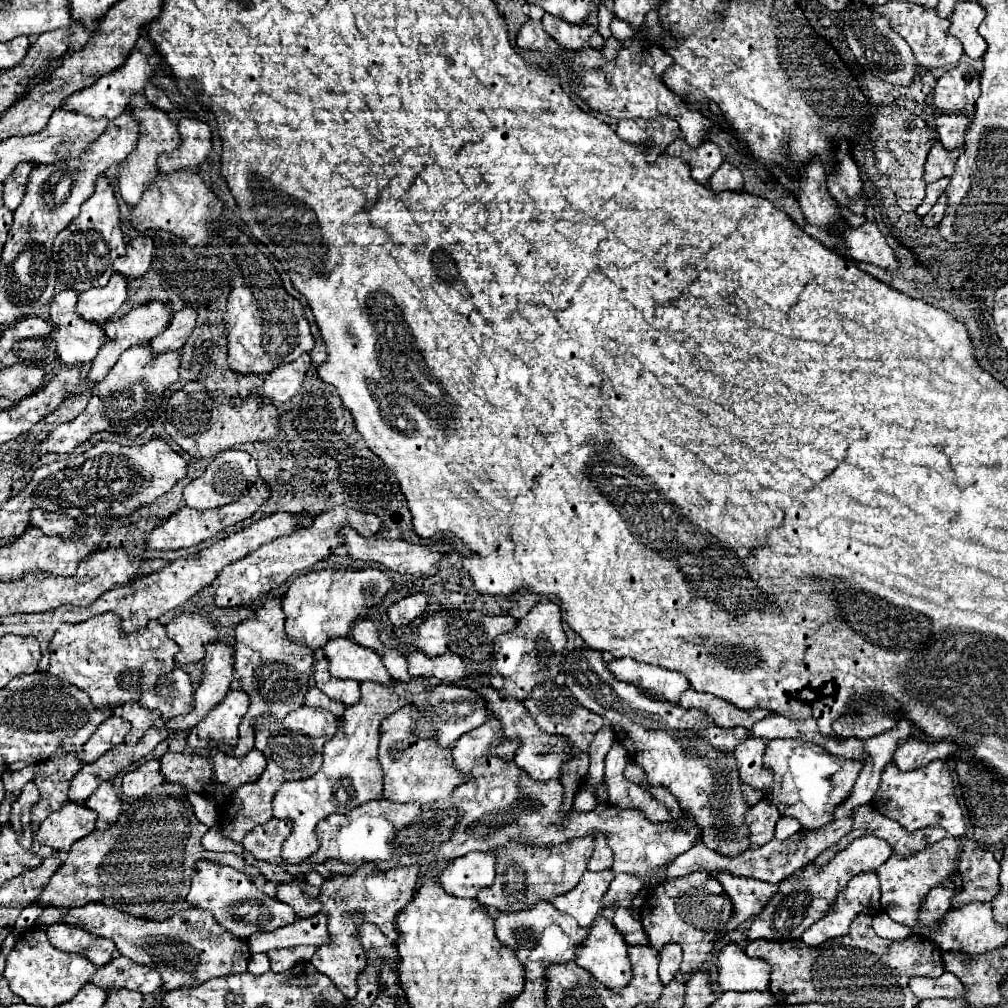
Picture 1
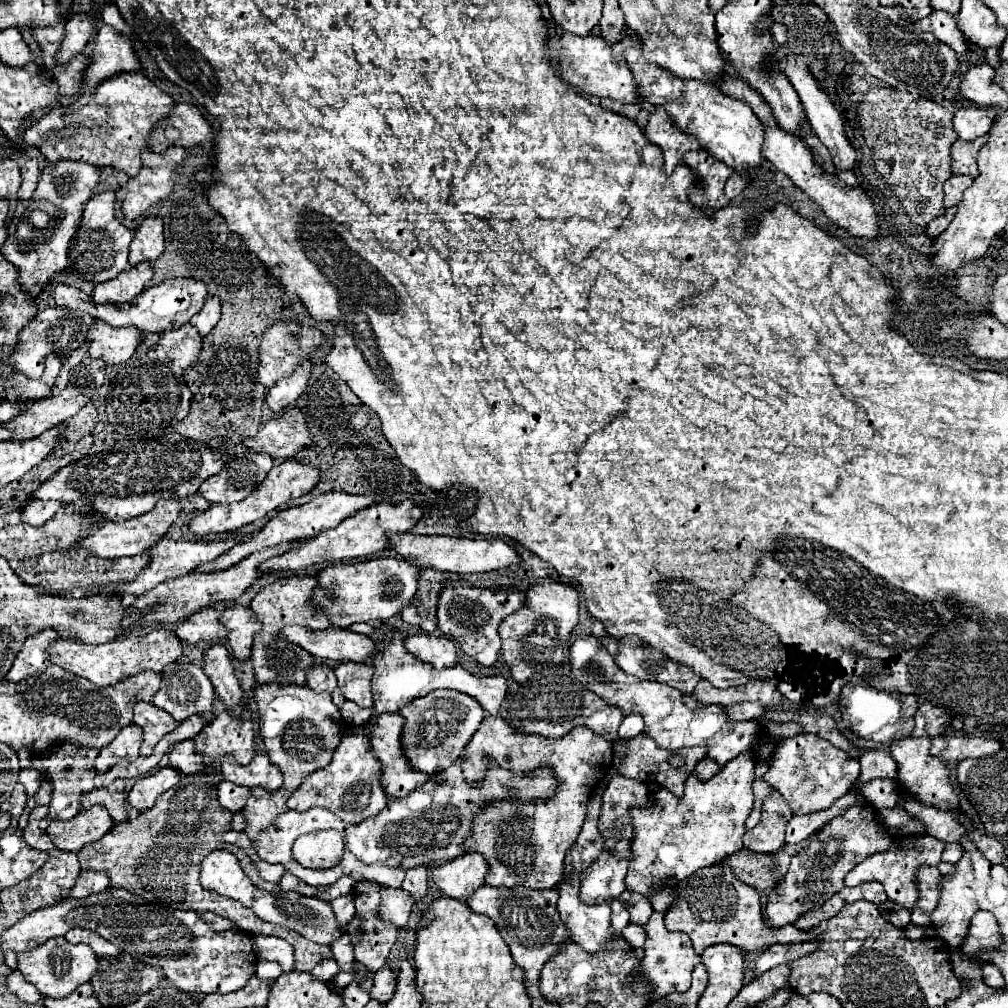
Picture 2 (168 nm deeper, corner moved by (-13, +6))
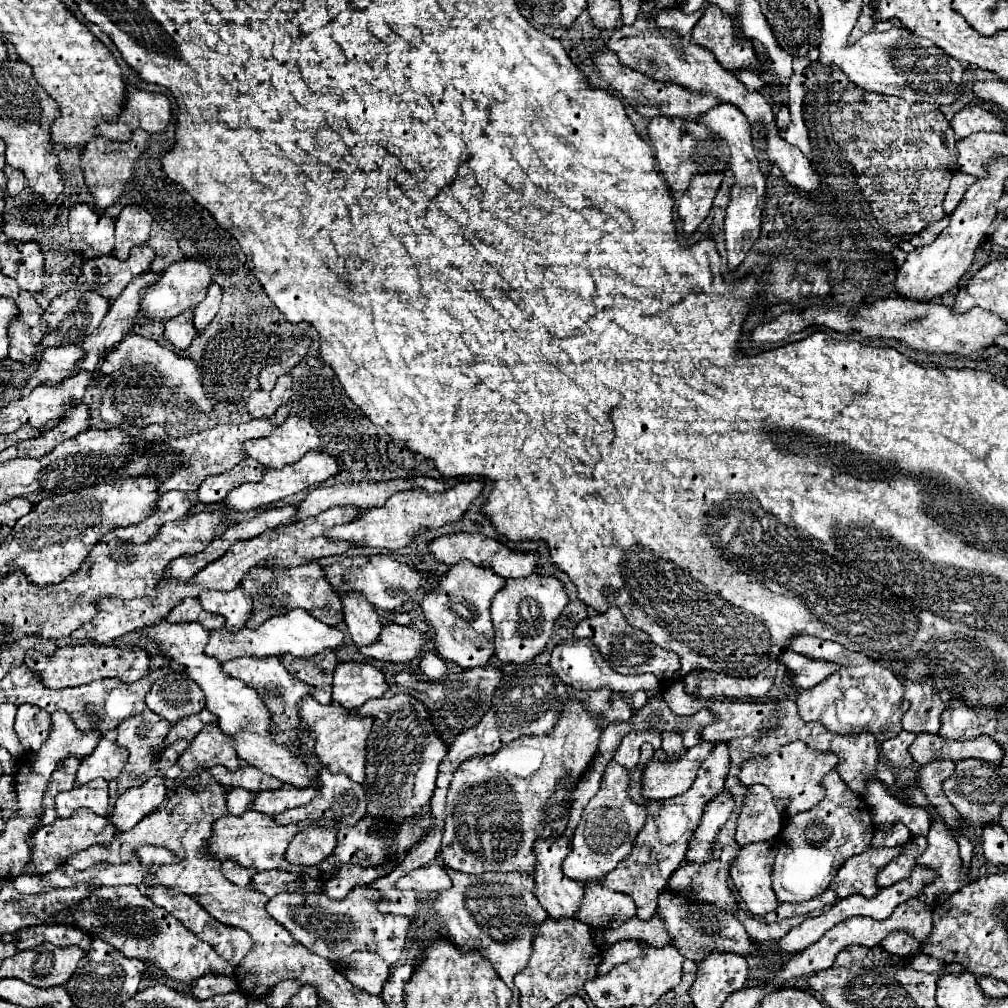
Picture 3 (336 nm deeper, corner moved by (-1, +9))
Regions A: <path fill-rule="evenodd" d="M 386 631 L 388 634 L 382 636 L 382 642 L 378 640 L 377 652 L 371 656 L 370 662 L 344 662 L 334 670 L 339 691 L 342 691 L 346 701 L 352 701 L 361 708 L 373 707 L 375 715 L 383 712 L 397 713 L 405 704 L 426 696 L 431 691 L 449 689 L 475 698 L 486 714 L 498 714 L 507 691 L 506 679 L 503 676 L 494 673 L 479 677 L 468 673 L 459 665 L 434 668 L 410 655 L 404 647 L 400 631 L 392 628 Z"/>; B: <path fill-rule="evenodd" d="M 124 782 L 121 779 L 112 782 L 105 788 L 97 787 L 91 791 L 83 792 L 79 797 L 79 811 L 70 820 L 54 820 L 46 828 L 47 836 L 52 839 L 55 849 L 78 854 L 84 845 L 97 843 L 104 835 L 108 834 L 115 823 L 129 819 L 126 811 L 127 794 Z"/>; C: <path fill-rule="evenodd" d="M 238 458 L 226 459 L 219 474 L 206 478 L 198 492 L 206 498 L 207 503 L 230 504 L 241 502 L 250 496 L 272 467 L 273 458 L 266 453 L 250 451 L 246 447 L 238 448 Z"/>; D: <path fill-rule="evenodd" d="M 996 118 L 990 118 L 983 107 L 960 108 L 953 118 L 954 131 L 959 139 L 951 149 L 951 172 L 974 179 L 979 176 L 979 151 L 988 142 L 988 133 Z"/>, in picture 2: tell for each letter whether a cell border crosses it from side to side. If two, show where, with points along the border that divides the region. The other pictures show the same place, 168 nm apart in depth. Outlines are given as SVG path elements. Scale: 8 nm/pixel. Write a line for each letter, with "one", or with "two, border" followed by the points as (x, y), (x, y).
A: two, border (369, 663), (374, 669), (370, 681), (373, 706)
B: two, border (79, 809), (95, 804), (101, 805), (115, 822)
C: one
D: two, border (987, 135), (984, 134), (971, 140), (959, 139)

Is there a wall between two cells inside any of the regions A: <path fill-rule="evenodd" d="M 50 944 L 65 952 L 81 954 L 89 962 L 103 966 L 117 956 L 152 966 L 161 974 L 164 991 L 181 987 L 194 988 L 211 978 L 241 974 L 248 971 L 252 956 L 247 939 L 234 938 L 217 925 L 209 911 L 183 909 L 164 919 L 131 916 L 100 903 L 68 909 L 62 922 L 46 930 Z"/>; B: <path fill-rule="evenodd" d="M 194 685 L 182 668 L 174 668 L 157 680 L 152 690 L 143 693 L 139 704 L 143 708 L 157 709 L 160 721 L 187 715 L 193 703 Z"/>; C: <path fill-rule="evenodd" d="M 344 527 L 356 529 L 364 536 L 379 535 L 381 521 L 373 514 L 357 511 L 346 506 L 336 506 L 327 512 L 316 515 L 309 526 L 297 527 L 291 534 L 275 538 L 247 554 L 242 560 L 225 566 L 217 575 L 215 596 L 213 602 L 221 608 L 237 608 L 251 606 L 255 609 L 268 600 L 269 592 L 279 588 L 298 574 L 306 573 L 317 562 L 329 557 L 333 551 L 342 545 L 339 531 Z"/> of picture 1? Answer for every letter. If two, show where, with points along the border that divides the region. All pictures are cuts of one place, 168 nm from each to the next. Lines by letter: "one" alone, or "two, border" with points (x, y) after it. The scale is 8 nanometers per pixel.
A: two, border (63, 919), (66, 923), (80, 925), (92, 933), (107, 937), (116, 948), (117, 954)
B: one
C: one

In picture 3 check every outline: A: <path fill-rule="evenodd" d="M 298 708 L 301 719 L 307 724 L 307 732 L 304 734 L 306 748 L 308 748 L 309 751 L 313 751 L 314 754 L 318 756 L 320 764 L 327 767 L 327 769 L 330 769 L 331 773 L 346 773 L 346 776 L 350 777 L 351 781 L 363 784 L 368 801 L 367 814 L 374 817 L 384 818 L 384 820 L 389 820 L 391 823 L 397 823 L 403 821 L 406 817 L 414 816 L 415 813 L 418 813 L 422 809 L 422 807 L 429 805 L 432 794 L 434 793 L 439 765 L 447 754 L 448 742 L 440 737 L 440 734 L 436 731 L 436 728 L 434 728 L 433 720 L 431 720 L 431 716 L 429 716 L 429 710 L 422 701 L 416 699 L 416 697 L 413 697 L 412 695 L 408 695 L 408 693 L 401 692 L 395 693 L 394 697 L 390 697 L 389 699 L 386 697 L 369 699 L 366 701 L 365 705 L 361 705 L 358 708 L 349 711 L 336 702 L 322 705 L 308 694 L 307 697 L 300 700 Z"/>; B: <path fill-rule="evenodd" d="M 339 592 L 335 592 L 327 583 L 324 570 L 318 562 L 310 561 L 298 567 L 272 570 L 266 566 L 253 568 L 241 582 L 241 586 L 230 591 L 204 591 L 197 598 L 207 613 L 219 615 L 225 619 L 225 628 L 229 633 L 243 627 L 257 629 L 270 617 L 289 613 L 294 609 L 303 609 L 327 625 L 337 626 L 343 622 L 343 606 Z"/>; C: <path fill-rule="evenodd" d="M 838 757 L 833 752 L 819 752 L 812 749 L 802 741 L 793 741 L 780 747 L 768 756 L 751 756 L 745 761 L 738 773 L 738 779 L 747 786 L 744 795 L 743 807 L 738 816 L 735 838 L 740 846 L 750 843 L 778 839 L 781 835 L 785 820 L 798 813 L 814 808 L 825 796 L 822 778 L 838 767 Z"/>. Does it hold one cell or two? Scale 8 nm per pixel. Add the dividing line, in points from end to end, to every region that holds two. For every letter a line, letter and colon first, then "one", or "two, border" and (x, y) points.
A: two, border (349, 711), (353, 714), (369, 715), (373, 719), (372, 729), (366, 741), (363, 783)
B: two, border (240, 586), (250, 597), (252, 603), (252, 610), (245, 625)
C: two, border (747, 786), (754, 783), (763, 784), (771, 792), (774, 804), (784, 820)

